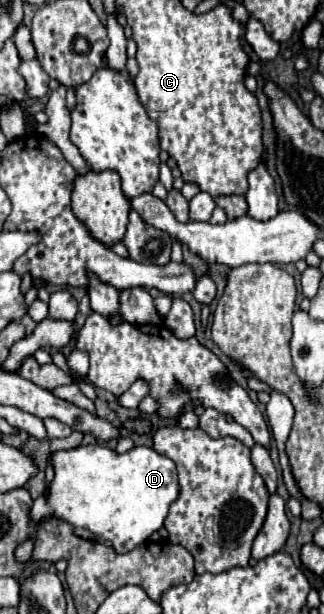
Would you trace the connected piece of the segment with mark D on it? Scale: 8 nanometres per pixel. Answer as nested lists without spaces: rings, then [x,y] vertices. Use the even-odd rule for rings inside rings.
[[[88,444],[52,454],[52,464],[56,476],[50,484],[50,496],[34,500],[30,518],[40,520],[52,514],[70,522],[80,538],[108,540],[120,554],[130,552],[158,532],[164,526],[170,504],[180,494],[176,464],[146,446],[118,454],[102,444]]]

